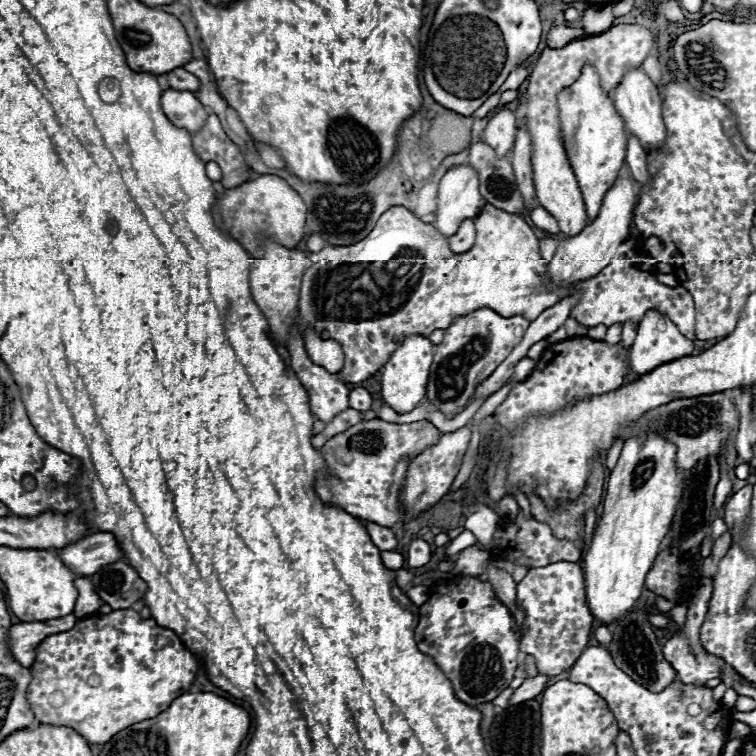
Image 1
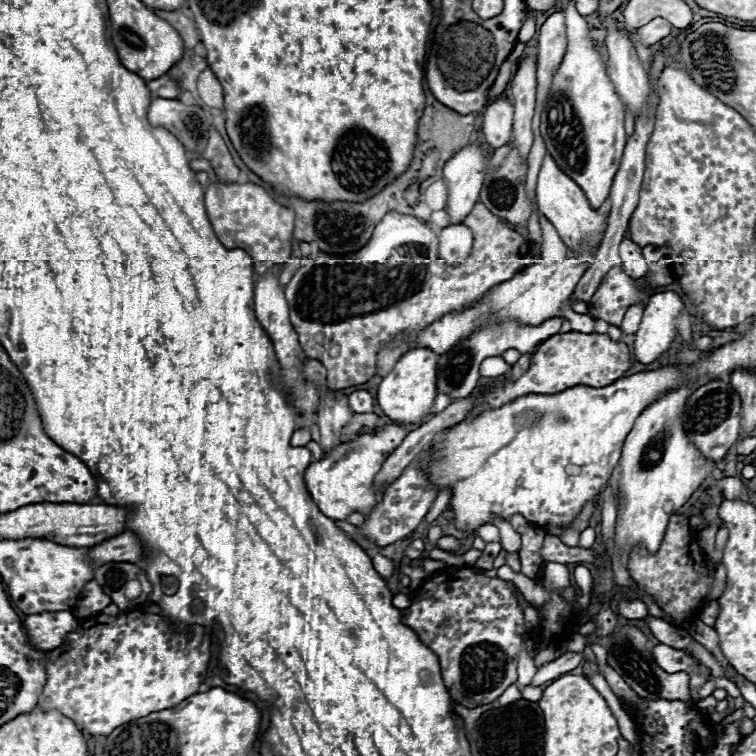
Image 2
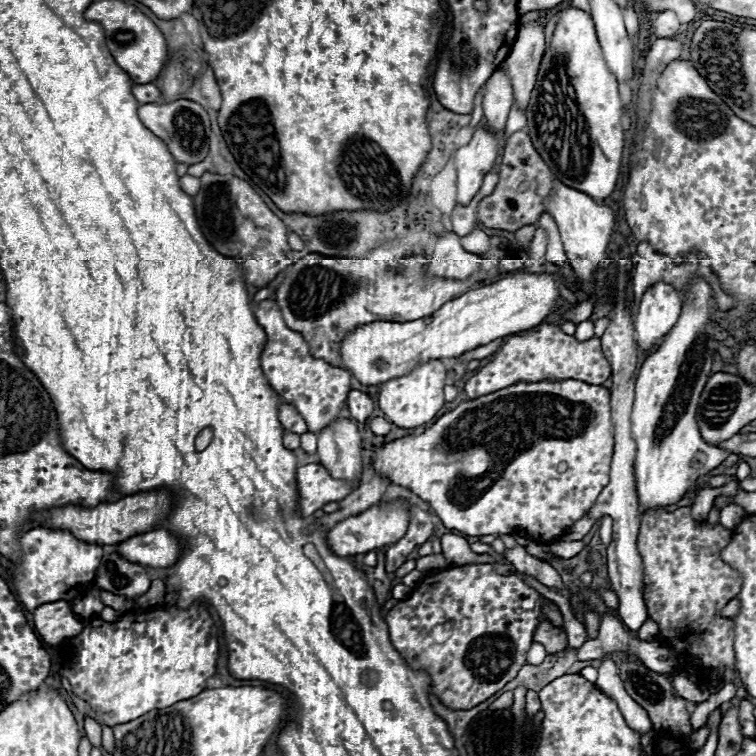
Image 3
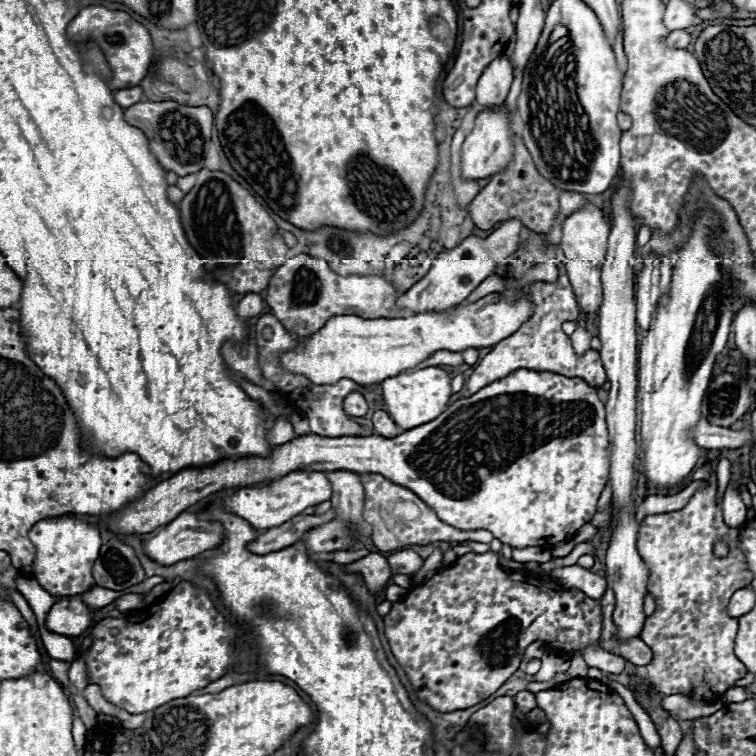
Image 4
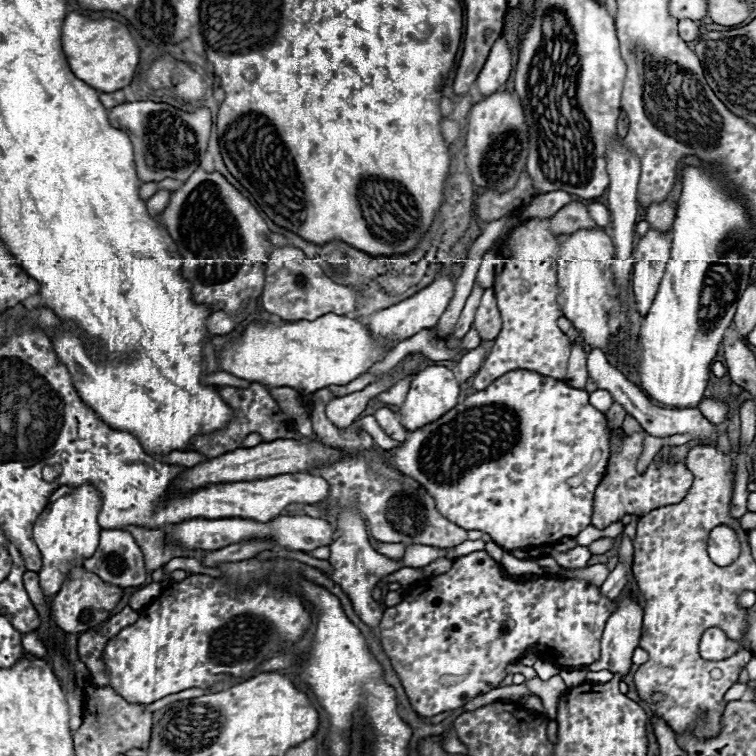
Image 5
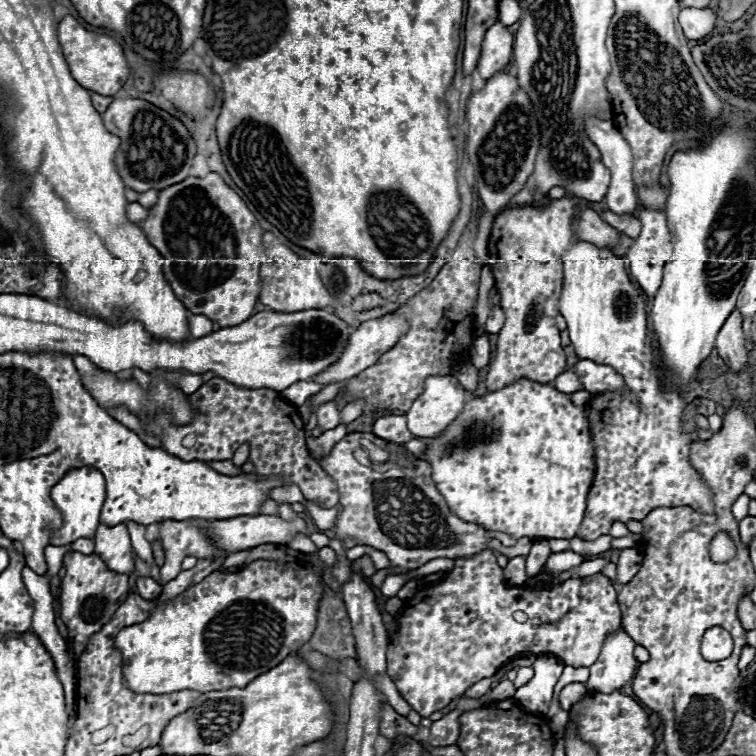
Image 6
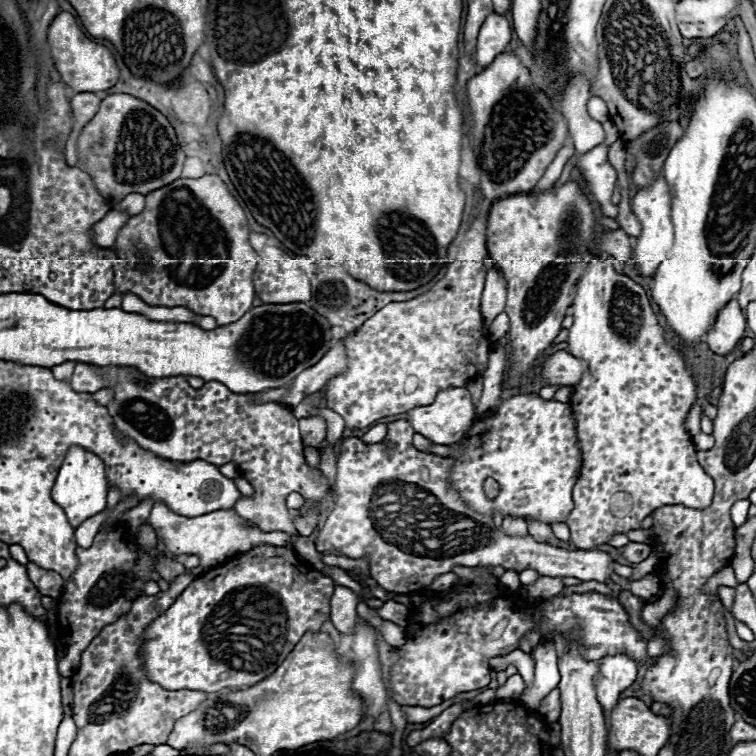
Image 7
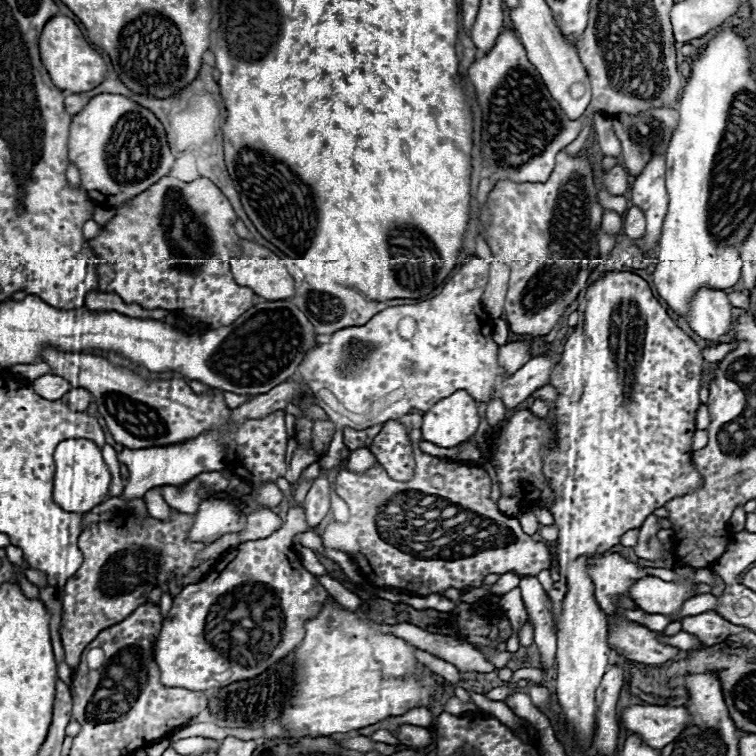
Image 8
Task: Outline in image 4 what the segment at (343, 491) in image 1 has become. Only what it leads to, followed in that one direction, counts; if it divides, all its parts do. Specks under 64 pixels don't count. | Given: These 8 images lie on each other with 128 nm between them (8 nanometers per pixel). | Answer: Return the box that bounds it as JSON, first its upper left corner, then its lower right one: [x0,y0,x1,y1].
[222,472,332,530]

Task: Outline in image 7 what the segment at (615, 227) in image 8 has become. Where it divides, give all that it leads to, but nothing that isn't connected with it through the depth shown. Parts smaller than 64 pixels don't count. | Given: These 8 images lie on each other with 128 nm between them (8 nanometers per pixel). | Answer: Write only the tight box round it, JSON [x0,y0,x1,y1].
[576,148,618,218]

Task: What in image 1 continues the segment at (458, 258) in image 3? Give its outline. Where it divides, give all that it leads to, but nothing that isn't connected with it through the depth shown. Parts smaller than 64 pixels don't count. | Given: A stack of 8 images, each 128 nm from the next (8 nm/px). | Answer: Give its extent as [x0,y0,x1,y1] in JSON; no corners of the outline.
[448,220,476,254]

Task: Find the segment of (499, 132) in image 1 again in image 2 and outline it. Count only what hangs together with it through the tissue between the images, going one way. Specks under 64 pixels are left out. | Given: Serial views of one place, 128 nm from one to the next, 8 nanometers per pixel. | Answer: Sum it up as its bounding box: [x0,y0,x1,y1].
[482,94,514,148]

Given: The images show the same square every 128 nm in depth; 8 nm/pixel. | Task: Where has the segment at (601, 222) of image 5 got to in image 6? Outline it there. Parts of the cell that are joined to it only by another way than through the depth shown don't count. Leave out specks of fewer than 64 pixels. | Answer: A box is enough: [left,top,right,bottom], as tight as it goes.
[602,210,640,238]

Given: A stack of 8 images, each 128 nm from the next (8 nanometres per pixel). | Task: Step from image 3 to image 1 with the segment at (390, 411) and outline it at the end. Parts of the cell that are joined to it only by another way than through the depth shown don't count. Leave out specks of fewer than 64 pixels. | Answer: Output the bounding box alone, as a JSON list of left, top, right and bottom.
[382,336,434,414]

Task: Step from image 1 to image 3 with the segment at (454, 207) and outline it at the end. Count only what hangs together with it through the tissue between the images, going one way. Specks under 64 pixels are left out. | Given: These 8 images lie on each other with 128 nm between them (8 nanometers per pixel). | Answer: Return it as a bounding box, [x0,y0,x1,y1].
[454,128,500,204]

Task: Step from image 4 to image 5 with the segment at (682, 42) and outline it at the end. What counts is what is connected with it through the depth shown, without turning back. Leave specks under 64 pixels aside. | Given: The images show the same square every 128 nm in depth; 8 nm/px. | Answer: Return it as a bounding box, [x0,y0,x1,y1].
[678,20,700,42]

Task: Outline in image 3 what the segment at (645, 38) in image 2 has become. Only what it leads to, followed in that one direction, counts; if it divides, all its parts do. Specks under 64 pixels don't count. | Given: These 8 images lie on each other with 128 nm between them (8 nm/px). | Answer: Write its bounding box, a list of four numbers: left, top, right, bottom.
[652,10,680,38]

